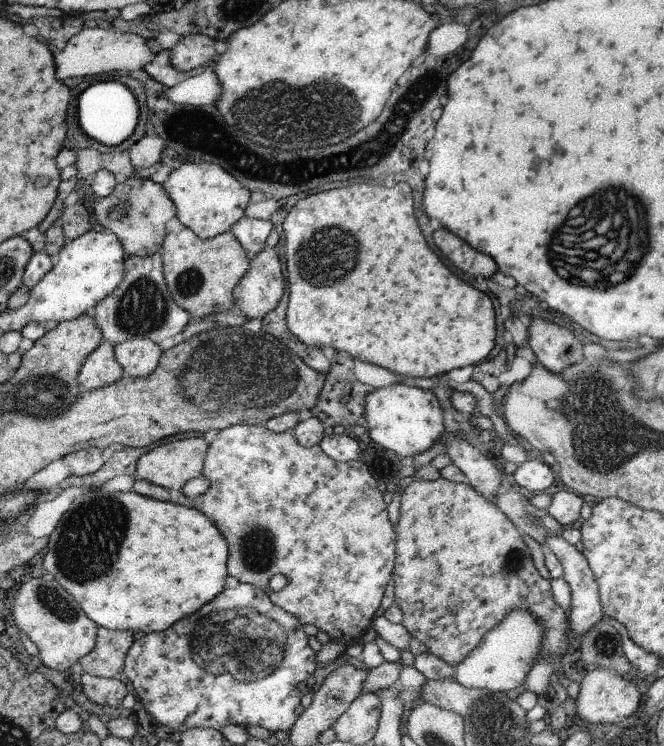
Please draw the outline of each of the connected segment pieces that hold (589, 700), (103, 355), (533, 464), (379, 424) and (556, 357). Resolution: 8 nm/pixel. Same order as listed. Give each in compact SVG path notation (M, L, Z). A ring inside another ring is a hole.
M607 668L591 670L585 674L585 678L579 684L579 694L575 700L577 716L579 720L587 720L589 724L617 724L627 720L629 716L641 714L641 706L645 702L645 696L641 694L639 686L635 686L627 676L615 674Z
M103 340L99 348L95 348L81 364L81 370L77 374L77 384L83 392L89 392L103 386L111 386L123 376L125 374L113 354L113 344Z
M533 456L527 458L521 466L517 466L515 472L507 476L507 480L511 484L517 484L519 488L525 488L527 492L539 492L545 490L549 484L553 484L555 476L539 456Z
M405 384L373 388L367 392L363 398L363 426L367 430L365 438L371 438L381 448L391 450L407 460L409 456L433 446L433 442L437 442L445 430L437 398L431 394L431 390Z
M525 318L523 324L527 328L527 346L543 368L559 374L583 358L581 342L567 328L537 318Z

